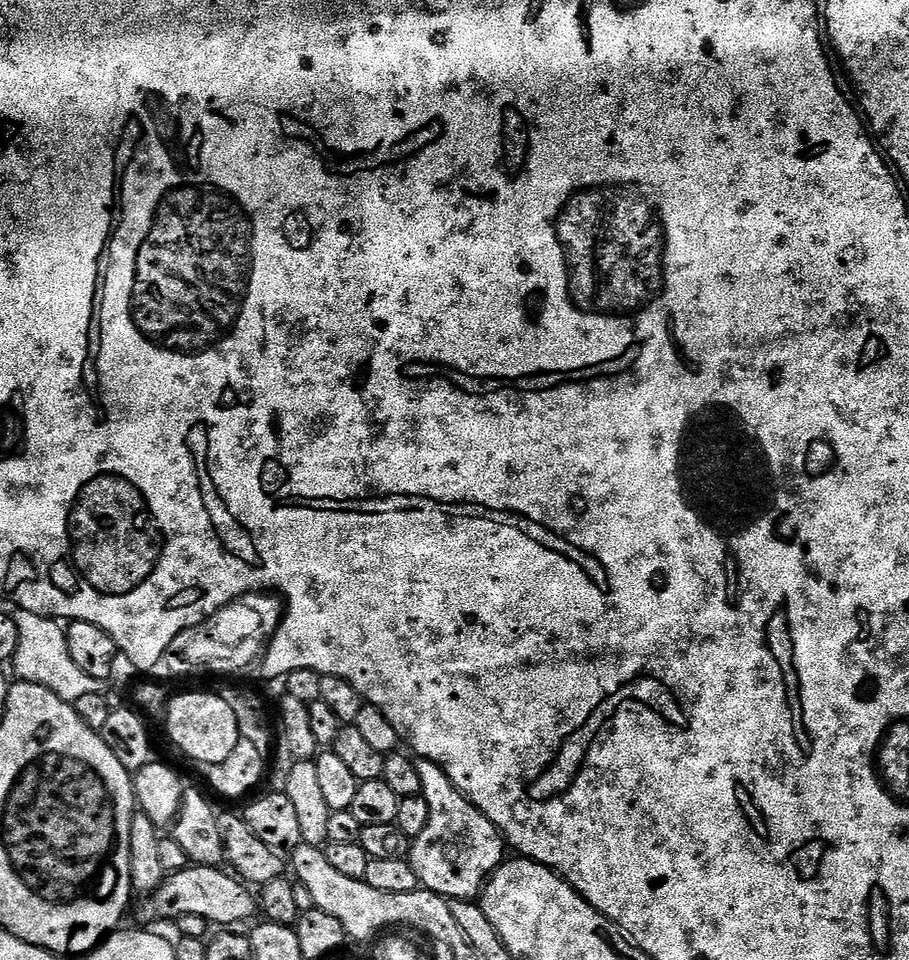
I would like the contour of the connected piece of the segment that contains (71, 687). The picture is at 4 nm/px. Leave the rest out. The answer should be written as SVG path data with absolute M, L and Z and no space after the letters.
M21 611L15 613L15 618L20 637L18 650L10 661L10 667L16 671L16 680L46 686L46 690L54 690L58 698L69 702L82 698L82 694L101 691L101 681L90 678L90 674L82 674L82 670L78 670L74 663L74 658L70 658L70 650L66 646L66 631L55 619Z

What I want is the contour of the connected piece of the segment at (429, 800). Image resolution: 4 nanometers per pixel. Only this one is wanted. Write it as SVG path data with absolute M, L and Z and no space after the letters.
M417 759L416 769L422 781L420 795L426 798L426 806L430 806L430 818L426 821L426 830L412 840L410 863L414 874L421 885L437 897L475 901L494 869L504 863L506 841L494 822L479 812L434 762Z

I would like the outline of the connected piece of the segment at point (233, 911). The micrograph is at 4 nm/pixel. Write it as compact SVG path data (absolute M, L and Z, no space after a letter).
M205 864L189 866L180 872L171 873L158 886L158 890L147 895L145 900L148 901L141 906L140 916L144 920L175 922L186 914L198 914L198 918L207 920L212 926L240 926L236 924L250 919L258 912L257 897L247 891L251 892L223 867L207 868Z

